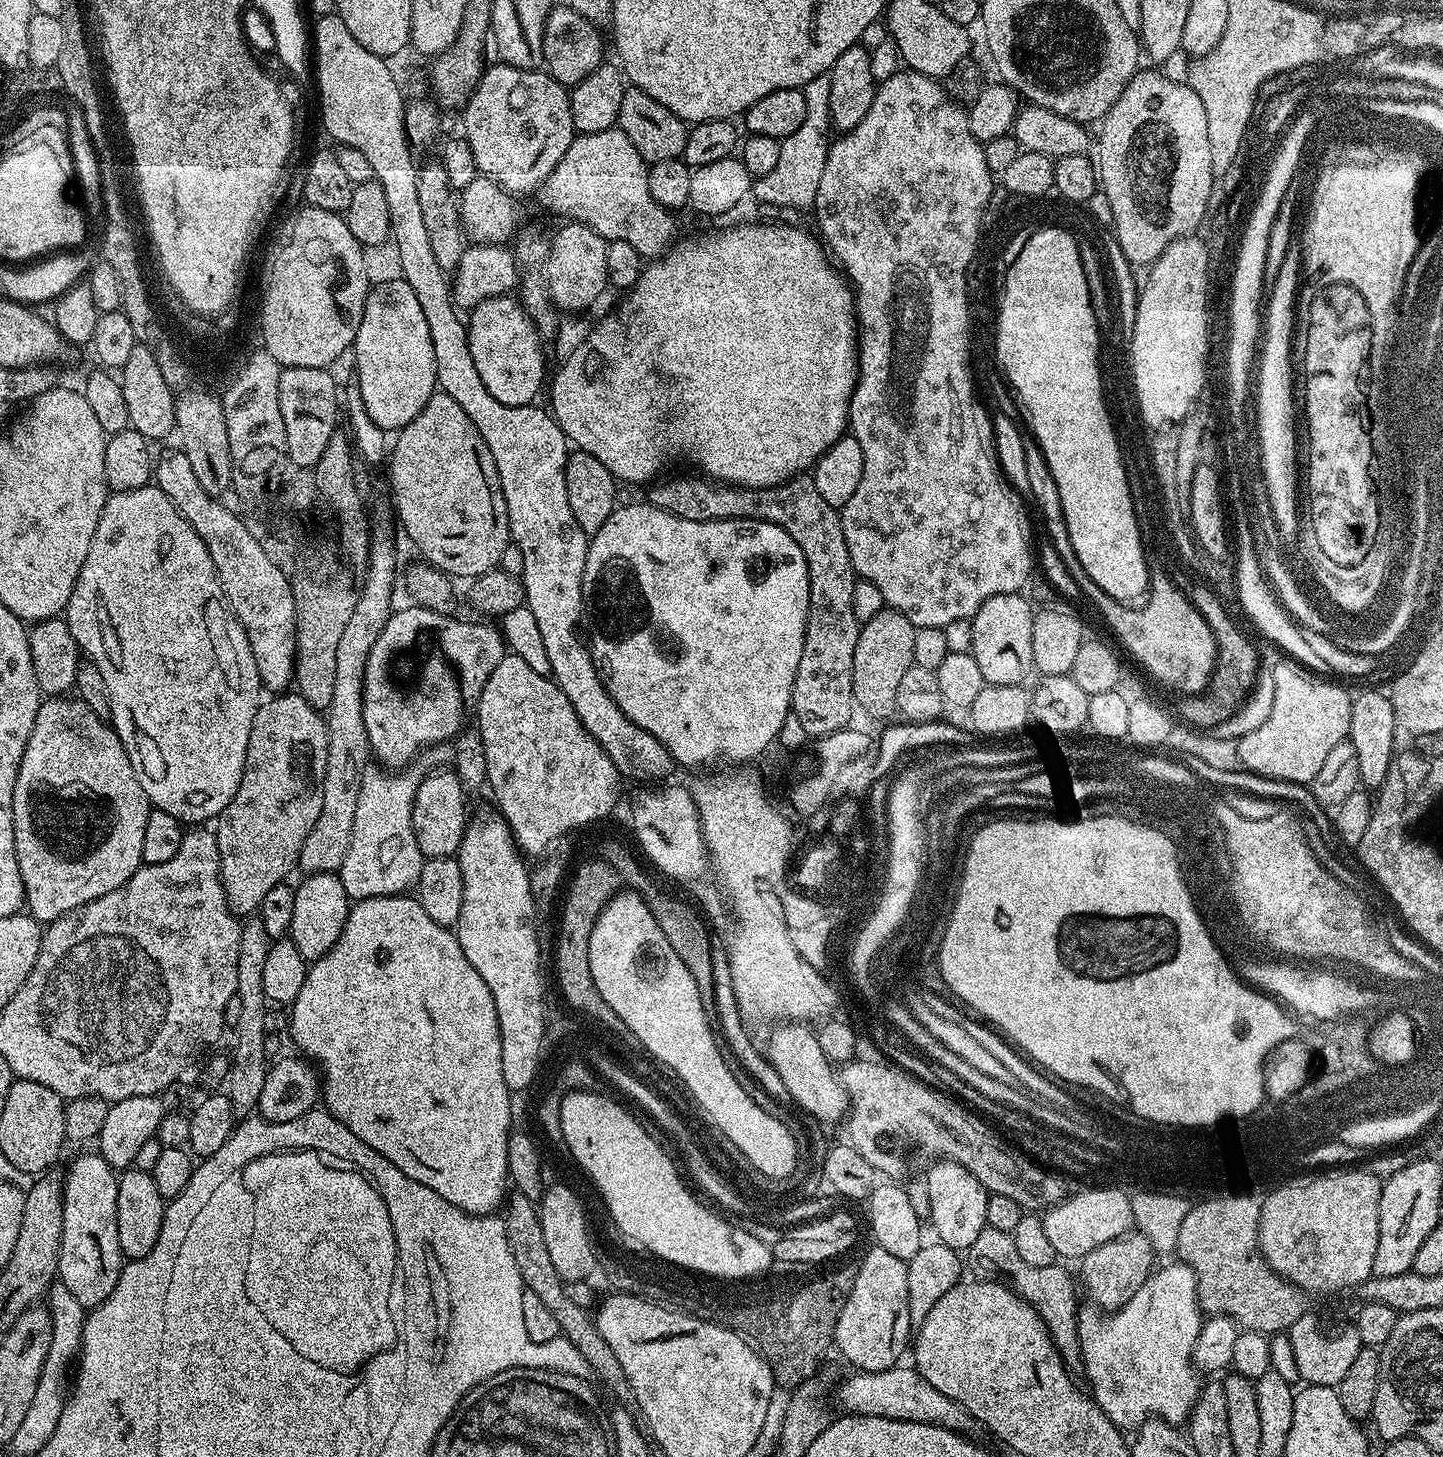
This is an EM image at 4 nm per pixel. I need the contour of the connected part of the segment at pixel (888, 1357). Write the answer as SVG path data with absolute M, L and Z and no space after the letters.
M874 1247L863 1270L858 1272L854 1290L837 1322L843 1359L862 1372L881 1372L897 1367L900 1355L909 1351L914 1325L908 1305L908 1266L905 1261Z

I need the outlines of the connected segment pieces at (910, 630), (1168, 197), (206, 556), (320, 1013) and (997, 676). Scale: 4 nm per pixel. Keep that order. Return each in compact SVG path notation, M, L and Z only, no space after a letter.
M885 608L874 618L863 621L858 642L854 646L852 671L852 699L864 712L872 716L888 716L896 712L898 681L912 668L915 626L896 608Z
M1137 71L1135 76L1130 78L1130 82L1122 90L1118 102L1105 114L1104 119L1099 121L1100 128L1100 160L1098 159L1098 184L1102 189L1105 198L1110 202L1113 210L1113 222L1111 227L1118 246L1122 246L1122 254L1127 258L1129 264L1133 266L1151 266L1156 263L1165 249L1168 240L1176 233L1192 228L1196 224L1197 217L1203 211L1204 200L1207 200L1209 184L1209 154L1208 154L1208 134L1206 134L1206 109L1202 107L1202 98L1194 94L1194 90L1187 84L1176 80L1171 80L1168 76L1163 76L1160 72Z
M149 486L138 490L112 492L109 495L98 518L98 530L94 530L94 538L90 538L90 551L86 554L86 562L82 562L78 582L74 582L74 590L70 594L70 602L66 609L66 619L70 626L70 634L74 634L74 642L79 646L81 653L92 660L94 666L98 666L98 674L102 674L102 682L106 682L112 711L110 723L116 729L118 738L130 758L130 766L134 766L138 782L142 782L142 790L146 790L148 803L153 808L161 808L163 812L181 822L208 822L204 820L211 821L219 817L220 811L228 805L230 798L234 798L238 782L242 782L250 730L256 717L256 709L262 703L262 685L258 666L254 666L250 642L224 596L220 579L214 570L214 562L210 558L210 550L206 550L206 542L198 538L194 526L190 526L190 522L186 522L186 518L178 514L174 502L170 502L170 498L166 498L166 494L162 494L160 488Z
M408 894L355 901L349 907L346 926L338 942L334 942L332 949L321 960L311 961L306 982L302 982L302 990L298 990L298 998L290 1005L290 1012L292 1040L297 1048L295 1051L318 1066L322 1077L323 1107L331 1116L338 1118L338 1122L342 1122L350 1134L366 1142L366 1146L378 1150L378 1154L386 1157L394 1168L402 1170L402 1174L422 1182L431 1192L442 1194L446 1202L472 1216L495 1213L496 1207L500 1204L500 1208L505 1203L504 1187L507 1189L510 1184L506 1154L510 1129L513 1127L513 1097L502 1078L502 1038L498 1010L494 1010L494 994L490 994L490 986L486 986L486 982L482 982L482 974L470 966L452 928L438 926L438 922L434 922L434 918L422 910L419 899Z
M1020 592L1010 594L997 594L977 610L972 617L972 629L974 630L974 642L972 643L971 654L982 669L982 678L985 684L997 684L998 686L1010 686L1011 684L1023 685L1028 672L1033 671L1032 647L1030 646L1030 630L1032 629L1033 605L1028 605L1028 600Z

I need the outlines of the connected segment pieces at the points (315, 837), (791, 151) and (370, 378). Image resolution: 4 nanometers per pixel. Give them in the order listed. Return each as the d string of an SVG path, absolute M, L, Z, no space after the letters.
M380 512L377 516L375 513L371 521L368 537L368 562L362 572L362 583L358 588L354 614L350 614L350 618L346 621L346 630L342 630L342 638L338 641L334 694L326 710L328 725L326 766L318 780L322 794L322 814L318 814L318 822L314 822L314 830L310 830L310 834L306 834L306 842L302 842L302 854L298 868L304 874L339 873L342 862L346 858L346 850L350 850L350 838L354 828L354 809L358 806L360 778L364 769L370 764L370 751L362 714L363 676L368 651L394 611L392 587L395 584L397 587L398 584L398 568L396 572L396 532L398 536L398 528L394 523L393 513L388 512Z
M819 76L814 78L803 89L806 98L806 118L802 118L802 126L794 130L786 139L780 141L778 150L778 163L774 165L774 170L770 174L753 179L751 195L757 196L764 204L769 204L772 208L808 208L815 209L818 198L818 182L822 182L822 170L826 170L826 154L830 143L830 135L833 131L832 119L830 118L830 78Z
M402 278L395 279L384 280L377 288L375 285L369 291L354 345L354 353L356 352L354 375L361 387L366 414L370 414L376 425L385 430L406 427L420 413L422 406L426 406L426 402L438 388L434 370L434 346L430 346L430 329L426 326L422 306L407 282Z

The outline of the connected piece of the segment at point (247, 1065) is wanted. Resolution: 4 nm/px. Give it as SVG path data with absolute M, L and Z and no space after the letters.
M248 918L243 921L240 925L240 937L238 938L238 986L236 987L235 996L238 997L239 1001L242 1002L242 1010L239 1011L239 1017L234 1025L234 1031L236 1031L236 1045L232 1048L232 1064L230 1060L230 1067L226 1072L226 1081L228 1080L228 1087L226 1087L226 1093L230 1100L230 1106L232 1107L232 1115L236 1118L247 1118L256 1112L256 1103L258 1102L258 1094L262 1094L262 1082L266 1082L266 1074L270 1067L270 1059L264 1053L264 1031L269 1031L270 1025L266 1022L266 1010L270 1007L269 1001L264 998L264 991L262 990L262 969L263 963L266 962L266 954L268 953L268 946L270 938L266 934L266 926L262 926L262 922L259 918Z

